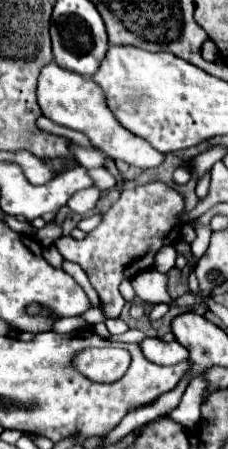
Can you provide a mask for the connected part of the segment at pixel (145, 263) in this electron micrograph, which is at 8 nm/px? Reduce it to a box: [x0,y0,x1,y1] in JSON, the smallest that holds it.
[54,182,184,318]

